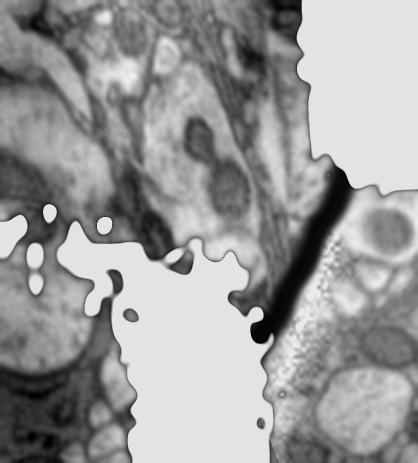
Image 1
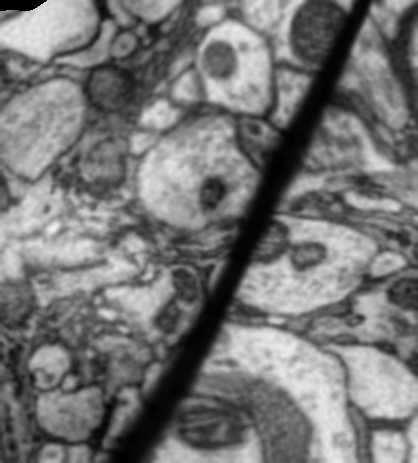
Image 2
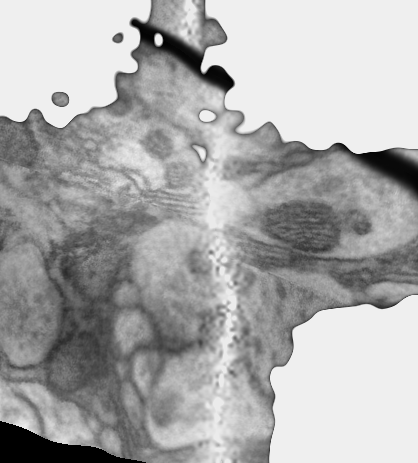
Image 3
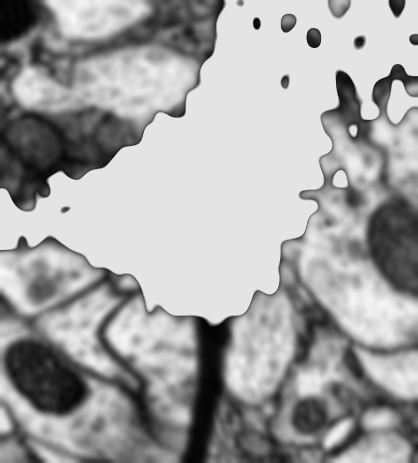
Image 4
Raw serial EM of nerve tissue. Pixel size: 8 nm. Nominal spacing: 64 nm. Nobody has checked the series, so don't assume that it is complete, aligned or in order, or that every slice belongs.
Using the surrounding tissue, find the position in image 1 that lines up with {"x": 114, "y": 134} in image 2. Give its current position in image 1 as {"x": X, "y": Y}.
{"x": 334, "y": 337}

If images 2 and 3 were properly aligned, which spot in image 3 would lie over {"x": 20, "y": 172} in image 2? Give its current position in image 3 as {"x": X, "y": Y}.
{"x": 16, "y": 257}

